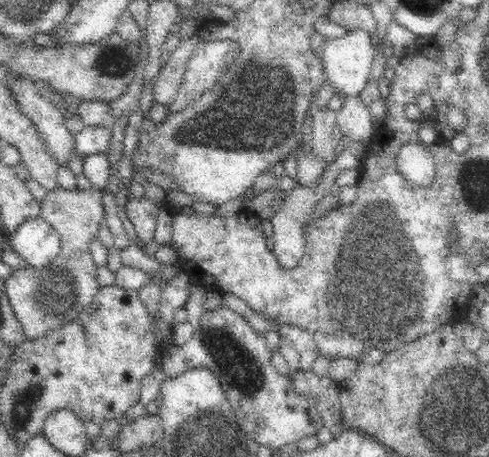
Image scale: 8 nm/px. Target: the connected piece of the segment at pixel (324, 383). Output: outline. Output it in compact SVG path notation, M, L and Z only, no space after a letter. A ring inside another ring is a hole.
M311 370L297 371L291 375L291 380L294 391L314 400L324 418L325 427L332 437L340 437L348 430L348 427L343 424L340 411L341 383L332 377L321 378Z

